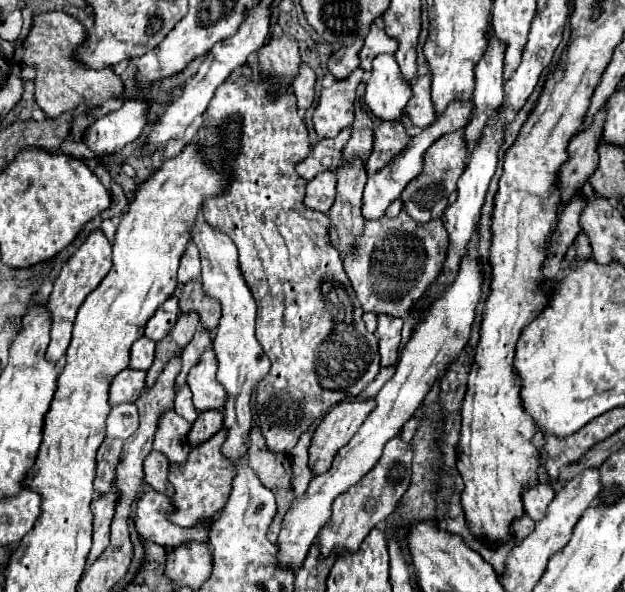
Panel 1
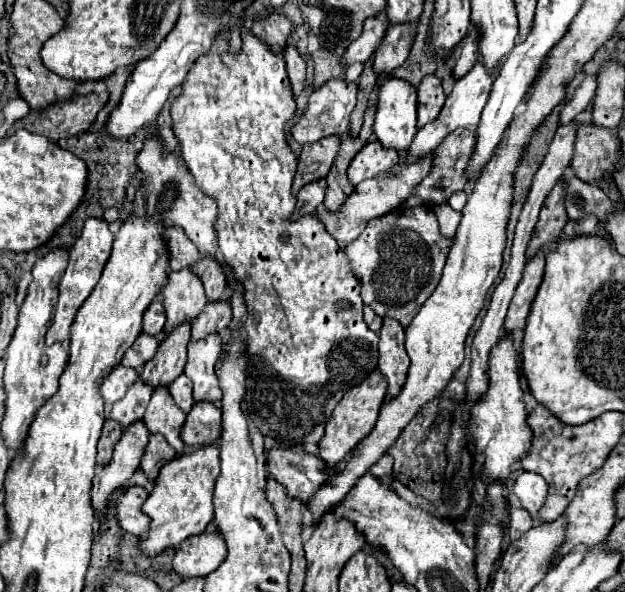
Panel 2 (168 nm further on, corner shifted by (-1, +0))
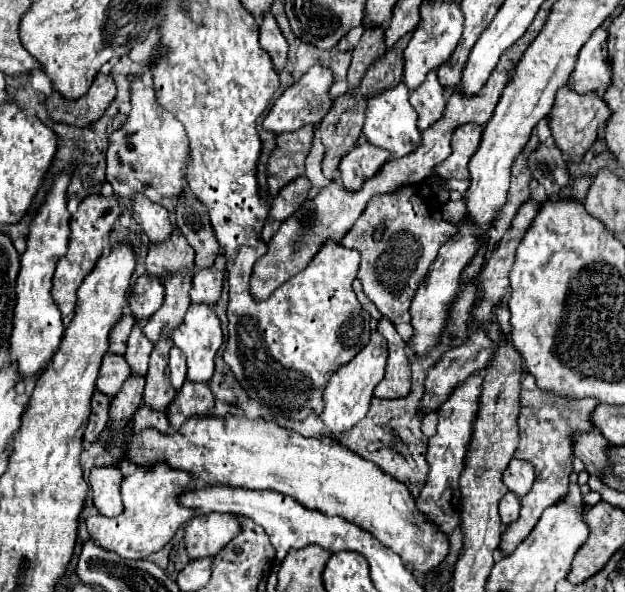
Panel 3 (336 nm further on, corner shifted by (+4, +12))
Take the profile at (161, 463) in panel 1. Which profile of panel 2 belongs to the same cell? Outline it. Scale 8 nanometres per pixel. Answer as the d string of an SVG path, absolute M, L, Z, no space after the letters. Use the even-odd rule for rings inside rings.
M159 434L149 436L149 444L145 446L145 454L141 458L141 470L147 474L147 478L153 482L159 474L159 468L175 458L177 452L167 444L167 440Z

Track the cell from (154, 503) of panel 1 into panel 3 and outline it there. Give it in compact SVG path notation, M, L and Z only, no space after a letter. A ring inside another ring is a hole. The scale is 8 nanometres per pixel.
M94 468L90 472L90 498L102 516L120 516L122 514L122 496L120 484L124 476L120 468Z

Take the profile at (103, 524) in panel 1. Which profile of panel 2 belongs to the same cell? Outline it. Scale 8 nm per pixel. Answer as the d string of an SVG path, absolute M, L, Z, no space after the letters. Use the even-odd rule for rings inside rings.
M143 420L131 424L131 428L123 428L123 434L115 444L111 462L105 468L97 470L93 478L91 498L95 508L103 508L111 494L119 490L123 484L127 484L127 480L135 474L147 446L147 438L149 432Z

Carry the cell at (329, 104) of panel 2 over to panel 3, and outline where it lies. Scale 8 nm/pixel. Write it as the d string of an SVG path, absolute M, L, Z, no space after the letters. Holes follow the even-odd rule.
M312 66L298 82L294 82L272 106L268 116L264 118L264 128L270 132L294 132L306 124L318 124L334 106L334 98L330 96L330 86L334 84L332 70L326 66Z

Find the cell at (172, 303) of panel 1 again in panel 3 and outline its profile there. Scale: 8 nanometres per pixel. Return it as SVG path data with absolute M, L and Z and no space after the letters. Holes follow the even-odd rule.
M150 276L138 278L130 296L132 314L138 320L148 320L154 312L158 312L162 302L164 302L164 286Z

